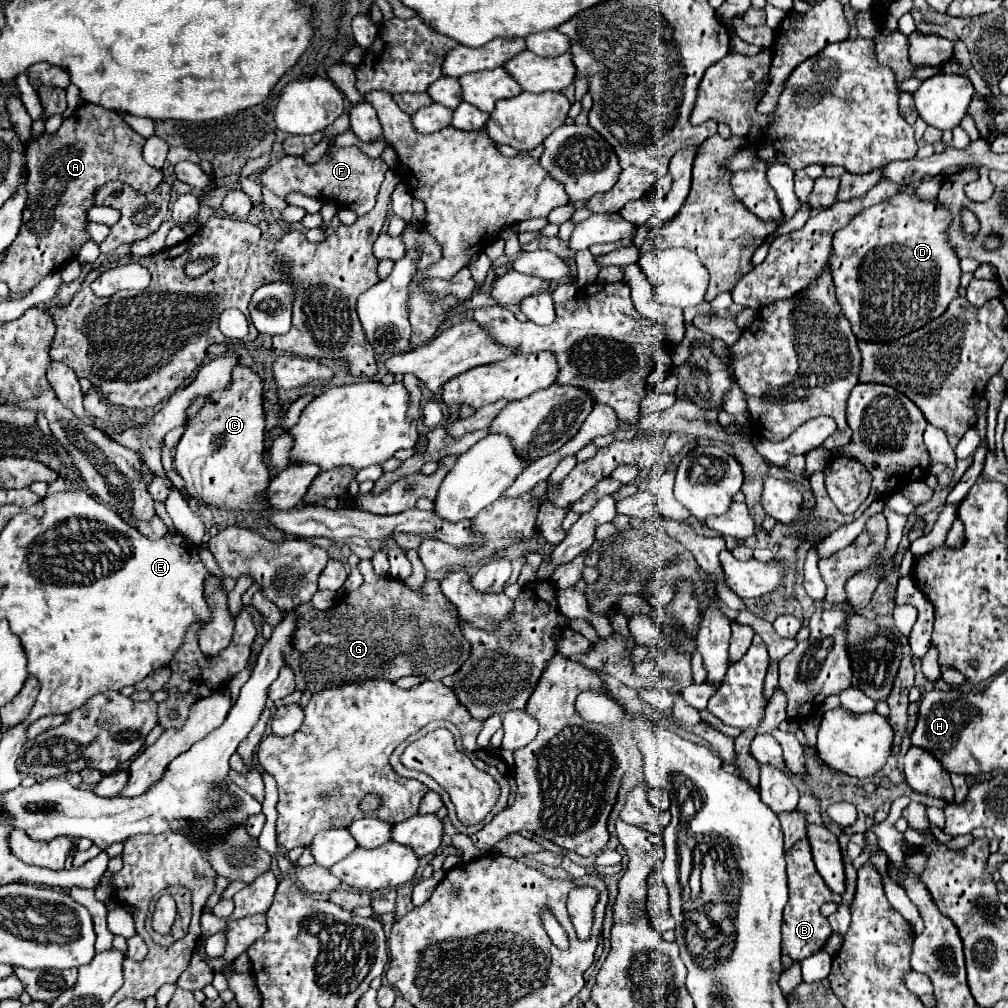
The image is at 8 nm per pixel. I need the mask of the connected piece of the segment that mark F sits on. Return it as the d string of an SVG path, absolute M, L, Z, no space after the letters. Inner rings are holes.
M332 146L314 164L304 162L302 156L280 156L272 160L272 164L262 170L260 184L280 198L286 198L292 192L300 192L304 196L334 202L338 208L348 208L358 216L362 216L374 208L376 194L386 172L388 172L388 164L382 158L374 160L366 156L358 146L350 146L350 148Z

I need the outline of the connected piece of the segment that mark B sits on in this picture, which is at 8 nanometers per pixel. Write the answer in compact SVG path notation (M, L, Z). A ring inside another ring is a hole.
M800 840L788 854L788 886L790 886L790 900L784 908L784 922L782 922L782 954L790 956L792 960L808 958L816 952L820 952L826 944L826 940L832 934L832 928L828 924L828 918L820 914L820 906L824 902L840 902L840 894L832 894L824 880L820 878L812 854L808 854L810 846L808 840Z

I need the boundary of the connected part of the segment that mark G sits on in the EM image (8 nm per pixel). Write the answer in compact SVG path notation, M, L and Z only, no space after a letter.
M360 560L358 570L364 576L364 584L358 590L344 594L344 598L340 598L332 608L316 610L312 602L298 608L300 620L294 634L294 654L286 660L296 674L298 690L318 692L340 682L364 678L382 678L396 682L398 678L410 674L424 674L428 680L442 680L444 676L454 674L470 658L470 642L464 640L456 608L448 602L448 598L444 598L436 580L426 580L422 594L418 594L398 580L378 576L370 560Z

